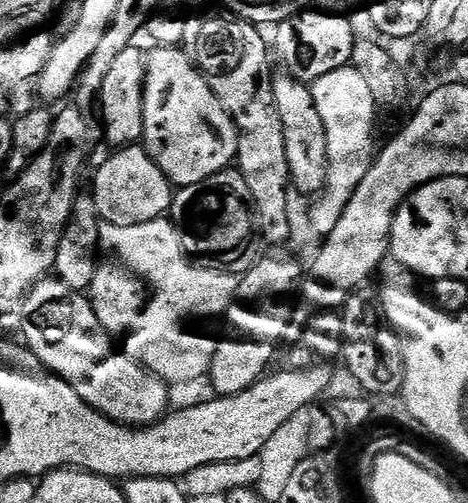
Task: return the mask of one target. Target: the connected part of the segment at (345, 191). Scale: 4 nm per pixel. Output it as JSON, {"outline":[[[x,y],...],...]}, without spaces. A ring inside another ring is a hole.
{"outline":[[[348,65],[337,69],[332,75],[326,75],[318,79],[313,85],[315,100],[317,101],[317,113],[321,113],[321,121],[325,121],[325,137],[329,141],[329,173],[327,174],[327,184],[323,187],[321,194],[314,200],[311,207],[311,223],[315,226],[315,231],[319,237],[326,237],[341,221],[341,213],[345,213],[345,205],[353,197],[357,185],[369,173],[371,164],[375,162],[377,154],[377,143],[375,147],[375,114],[377,108],[373,101],[373,93],[369,93],[369,85],[361,81],[361,77],[355,73],[355,68]]]}

